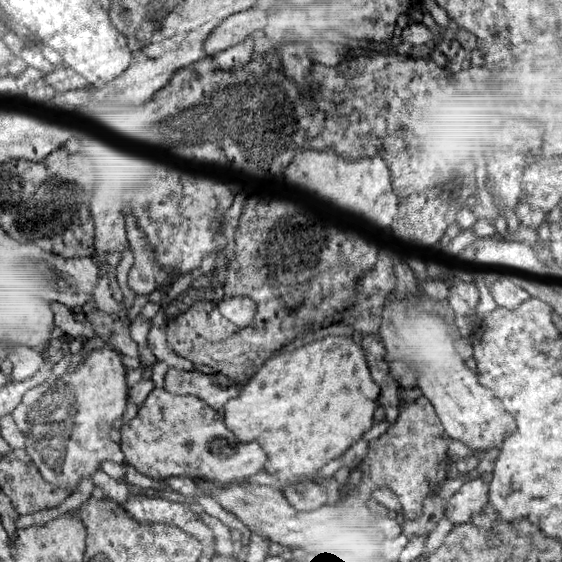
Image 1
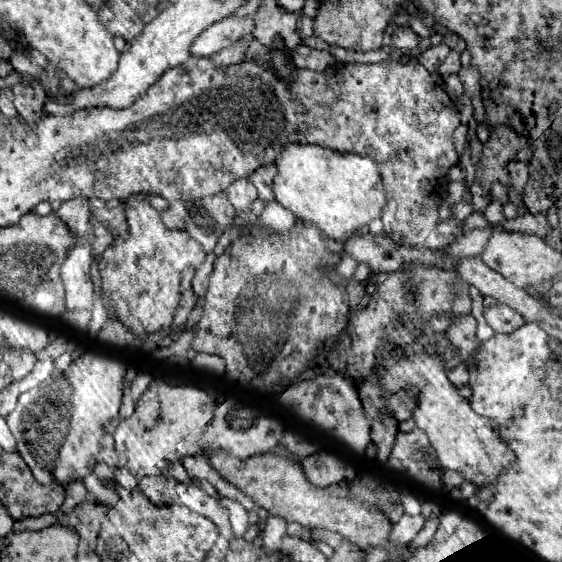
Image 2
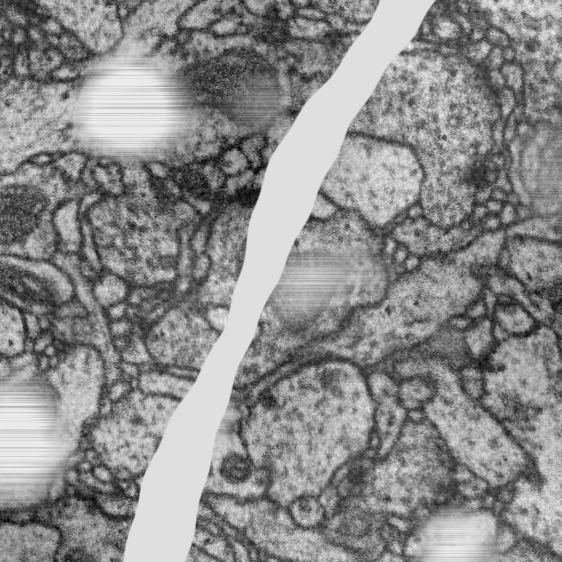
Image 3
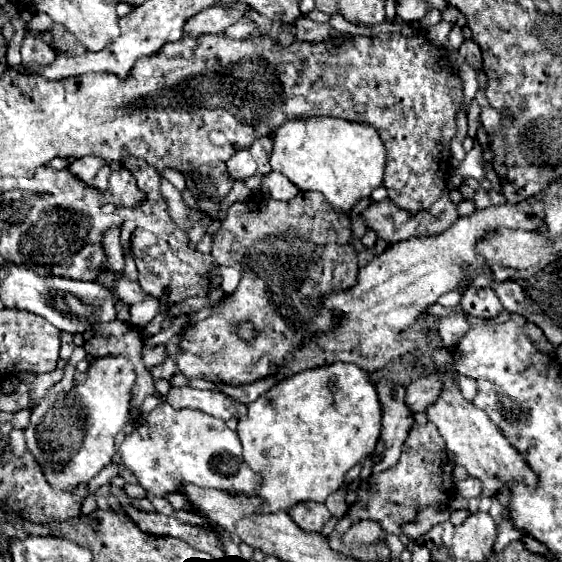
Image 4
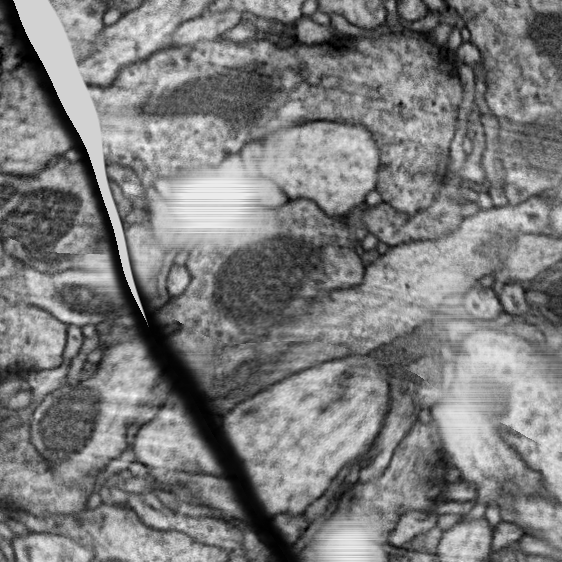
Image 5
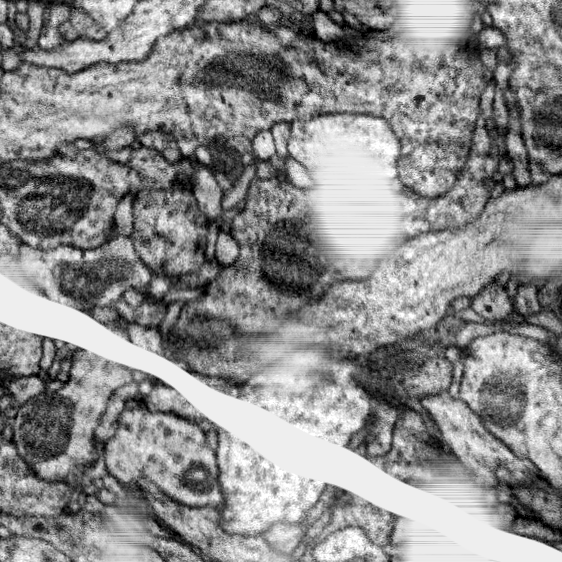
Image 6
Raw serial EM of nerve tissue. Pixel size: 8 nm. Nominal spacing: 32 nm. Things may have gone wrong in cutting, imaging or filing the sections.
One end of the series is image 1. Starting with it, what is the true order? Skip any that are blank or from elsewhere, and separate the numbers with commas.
1, 2, 3, 4, 5, 6

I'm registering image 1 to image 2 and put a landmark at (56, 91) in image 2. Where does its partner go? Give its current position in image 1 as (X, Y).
(68, 89)

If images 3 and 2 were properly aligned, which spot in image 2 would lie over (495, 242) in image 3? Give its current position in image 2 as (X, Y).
(483, 240)

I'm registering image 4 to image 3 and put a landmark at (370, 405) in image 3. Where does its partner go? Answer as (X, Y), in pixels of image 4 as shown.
(378, 409)

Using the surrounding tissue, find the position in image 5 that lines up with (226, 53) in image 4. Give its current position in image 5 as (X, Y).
(221, 57)

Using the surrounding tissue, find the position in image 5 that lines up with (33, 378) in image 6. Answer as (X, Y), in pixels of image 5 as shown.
(53, 371)

